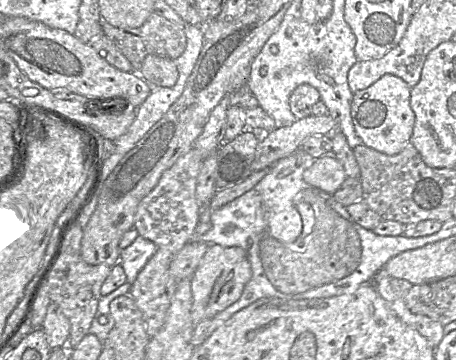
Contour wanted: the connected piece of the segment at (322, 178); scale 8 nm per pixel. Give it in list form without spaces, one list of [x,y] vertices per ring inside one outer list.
[[[333,154],[314,160],[303,173],[303,180],[313,188],[334,194],[347,178],[344,168]]]

